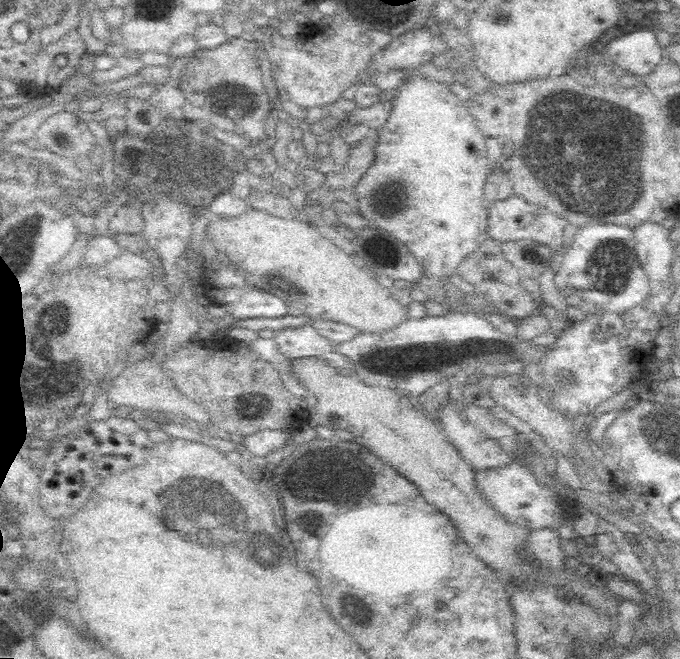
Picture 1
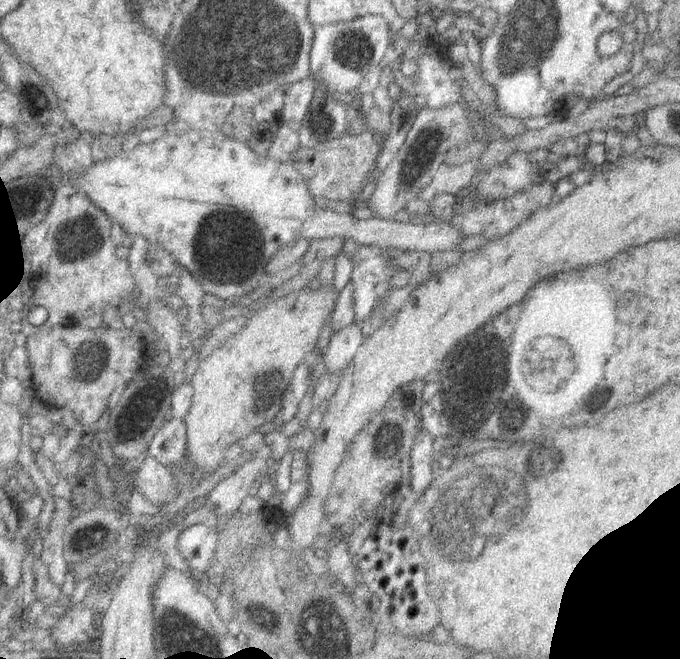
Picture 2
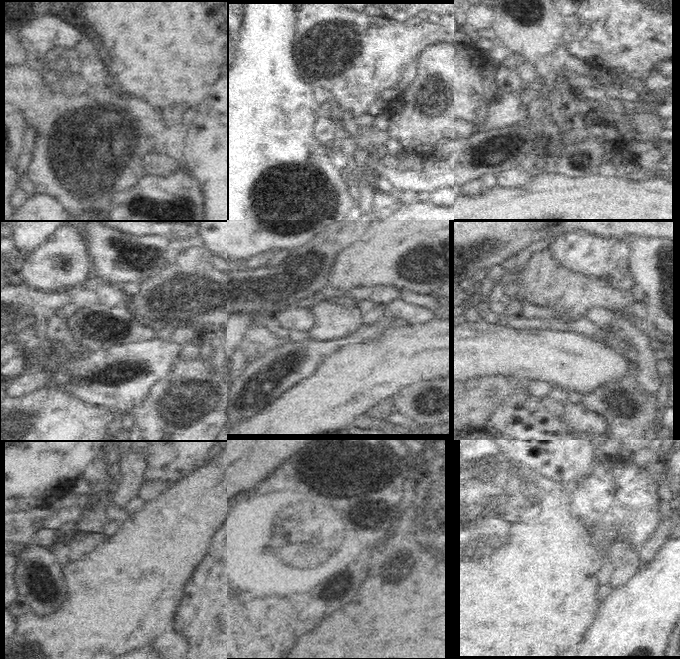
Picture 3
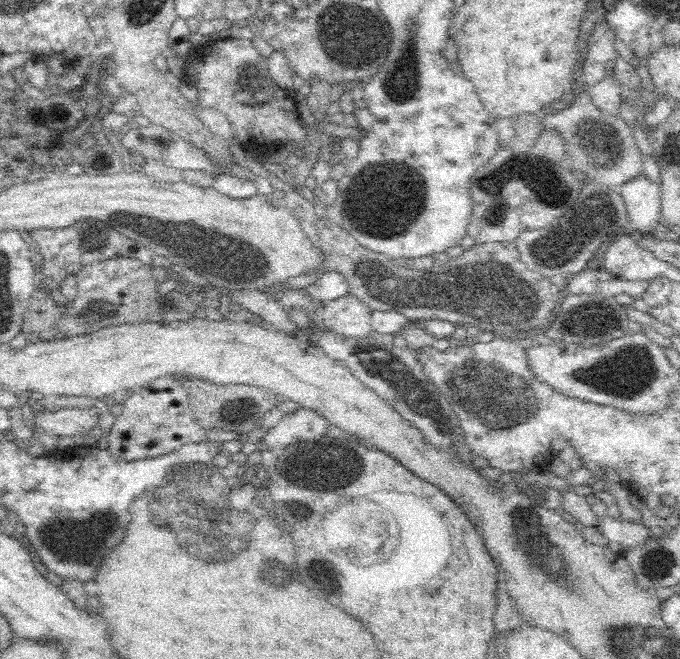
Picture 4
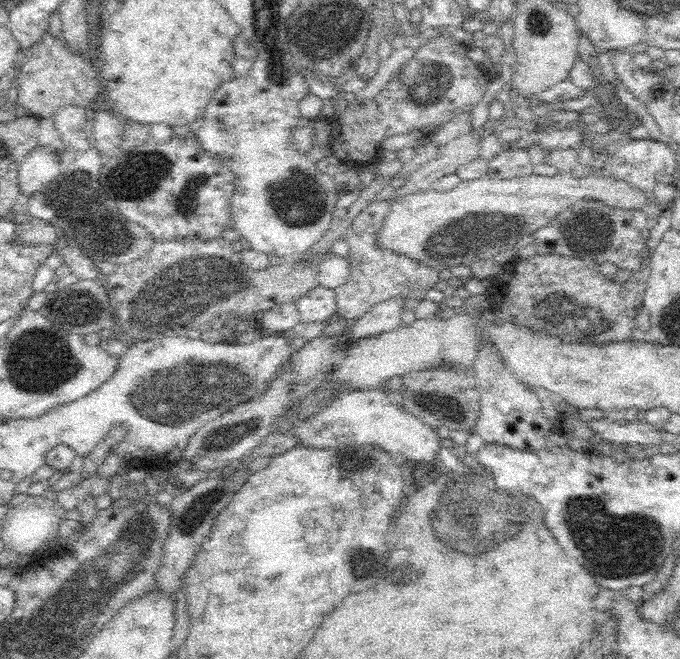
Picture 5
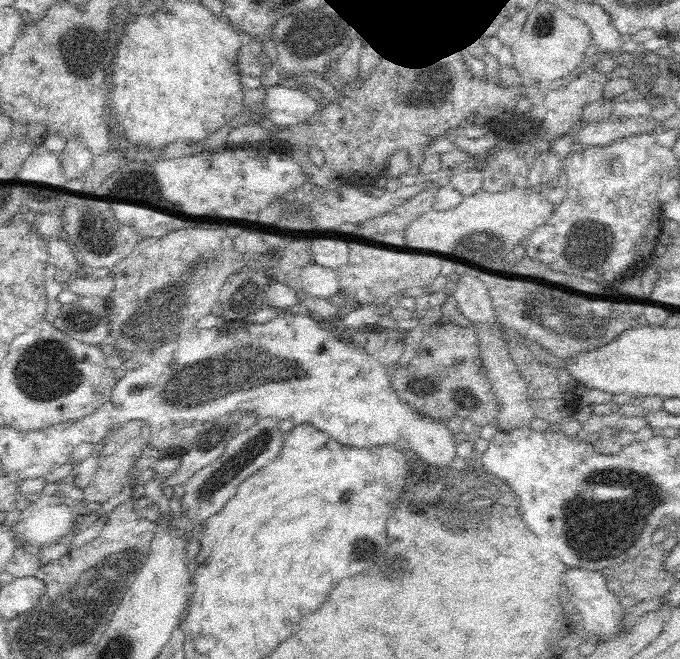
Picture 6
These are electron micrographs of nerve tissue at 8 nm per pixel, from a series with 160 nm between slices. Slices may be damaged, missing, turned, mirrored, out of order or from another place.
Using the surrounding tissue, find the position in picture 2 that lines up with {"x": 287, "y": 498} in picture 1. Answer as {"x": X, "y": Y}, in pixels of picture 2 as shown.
{"x": 487, "y": 427}

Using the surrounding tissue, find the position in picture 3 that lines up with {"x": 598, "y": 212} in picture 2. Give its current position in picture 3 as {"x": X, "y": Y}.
{"x": 158, "y": 547}

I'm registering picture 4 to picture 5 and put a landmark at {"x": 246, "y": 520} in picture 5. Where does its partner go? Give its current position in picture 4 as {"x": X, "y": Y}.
{"x": 430, "y": 518}

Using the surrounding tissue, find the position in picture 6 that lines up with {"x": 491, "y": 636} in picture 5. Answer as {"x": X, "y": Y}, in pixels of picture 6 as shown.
{"x": 474, "y": 628}

